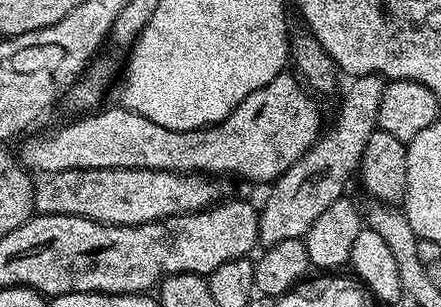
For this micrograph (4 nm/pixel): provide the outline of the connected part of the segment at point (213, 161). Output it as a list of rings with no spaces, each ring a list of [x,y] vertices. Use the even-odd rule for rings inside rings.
[[[282,73],[270,85],[250,93],[221,123],[199,131],[166,129],[166,125],[157,125],[150,117],[128,111],[122,105],[105,106],[81,114],[81,119],[50,135],[29,134],[20,151],[18,147],[18,158],[29,172],[40,171],[44,175],[70,169],[154,168],[207,175],[236,173],[252,183],[268,185],[286,173],[320,138],[320,107],[315,101],[295,74]]]

